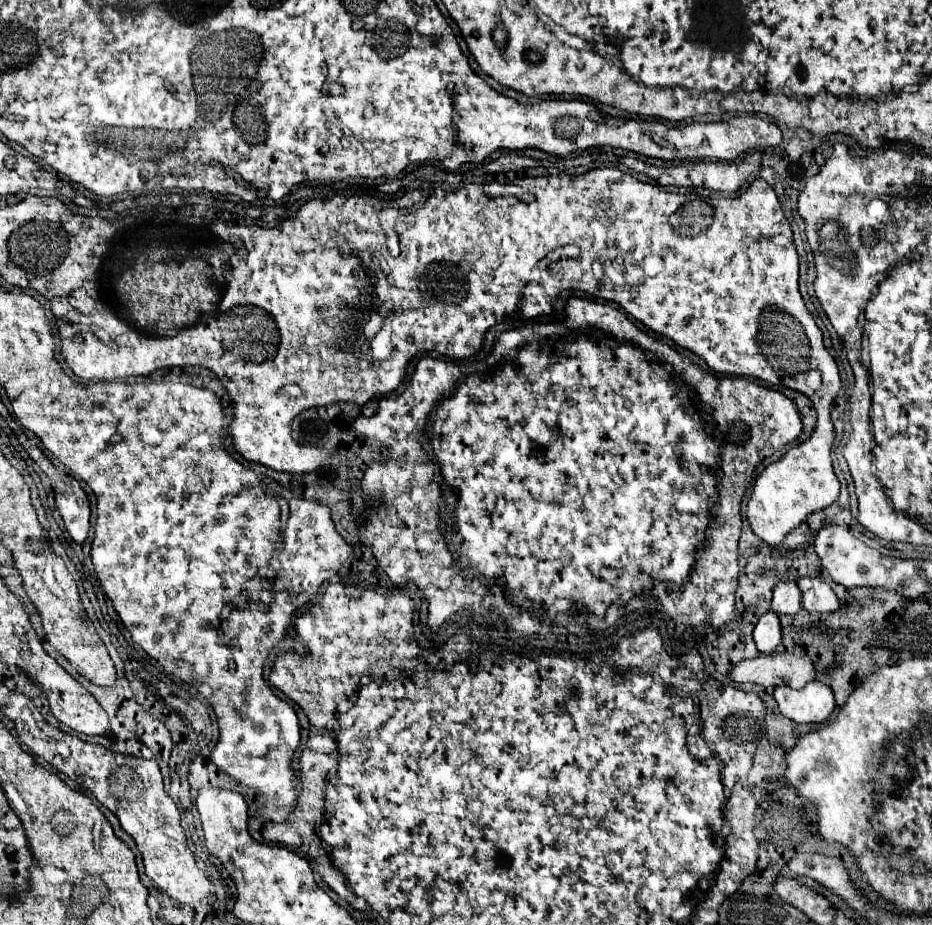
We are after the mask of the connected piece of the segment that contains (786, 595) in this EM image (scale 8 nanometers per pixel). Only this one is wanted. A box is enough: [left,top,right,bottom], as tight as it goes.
[772,581,802,615]

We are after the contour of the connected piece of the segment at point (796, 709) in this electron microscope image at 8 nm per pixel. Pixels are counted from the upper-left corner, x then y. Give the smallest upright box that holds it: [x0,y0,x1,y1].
[774,681,836,723]

